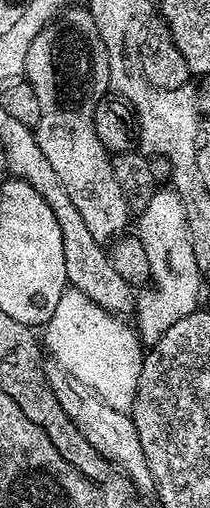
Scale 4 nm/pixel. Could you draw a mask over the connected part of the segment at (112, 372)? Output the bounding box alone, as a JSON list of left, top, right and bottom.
[42,289,145,412]

